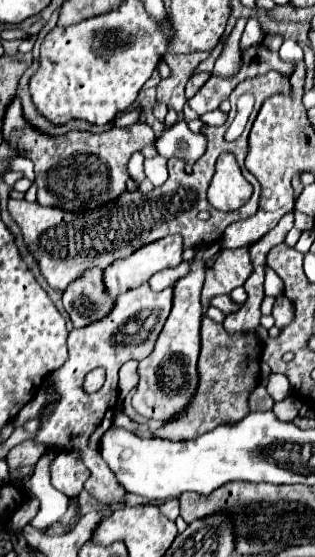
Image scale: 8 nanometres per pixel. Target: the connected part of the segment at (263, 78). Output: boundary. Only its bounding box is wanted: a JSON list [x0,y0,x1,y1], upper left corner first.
[228,73,290,119]

